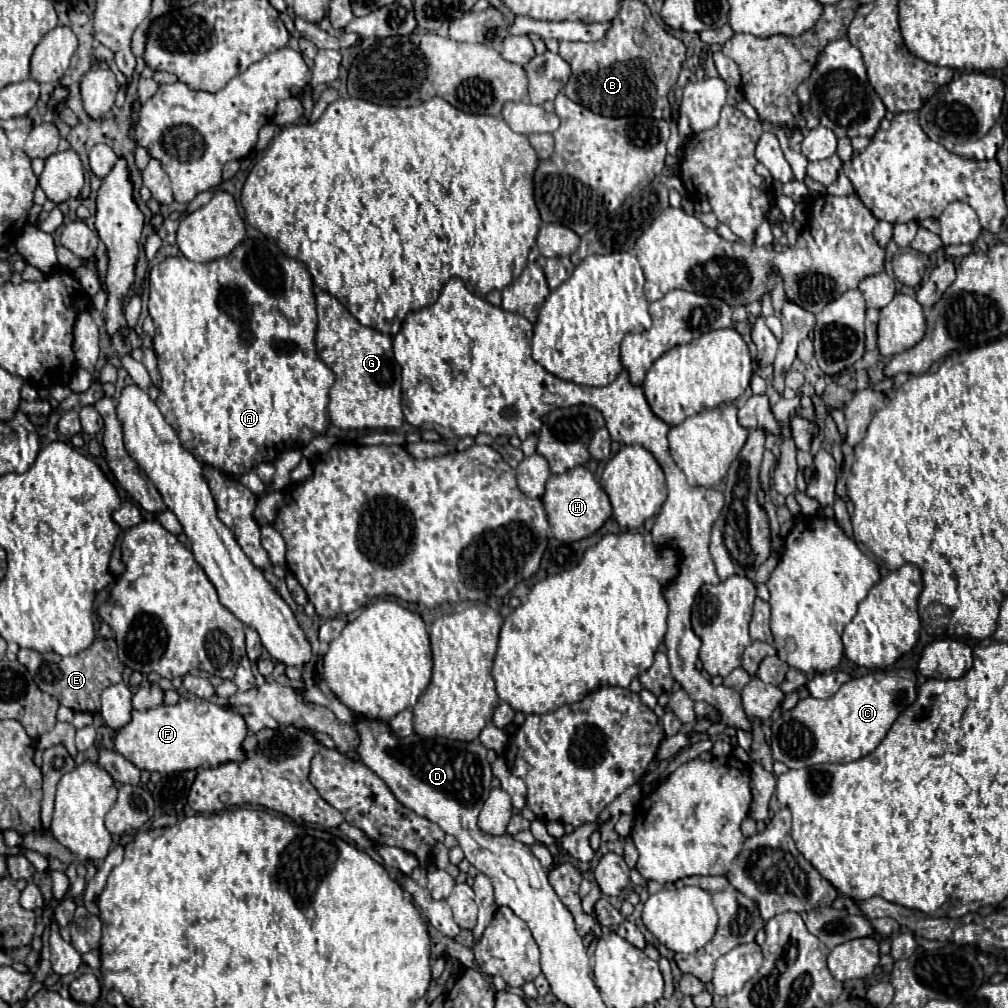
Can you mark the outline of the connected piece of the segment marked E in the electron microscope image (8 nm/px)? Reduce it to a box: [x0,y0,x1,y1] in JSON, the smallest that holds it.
[18,638,124,714]

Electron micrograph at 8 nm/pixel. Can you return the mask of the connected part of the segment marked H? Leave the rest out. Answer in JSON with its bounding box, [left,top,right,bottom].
[542,466,612,542]

